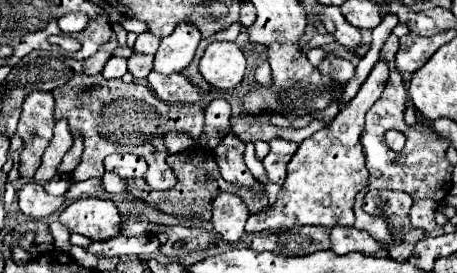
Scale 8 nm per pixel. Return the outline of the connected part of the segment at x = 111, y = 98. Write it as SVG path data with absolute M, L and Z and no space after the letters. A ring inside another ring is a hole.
M76 75L62 89L52 91L56 97L56 107L66 113L70 129L82 129L84 135L84 155L82 163L72 171L74 181L84 181L90 177L104 175L104 149L112 145L112 153L134 153L148 163L148 183L152 189L172 189L176 185L176 175L166 163L164 133L170 129L186 131L192 135L196 145L204 129L204 107L202 105L172 105L164 103L154 95L154 91L142 83L124 83L122 79L106 81L104 77ZM88 79L88 81L80 81Z

